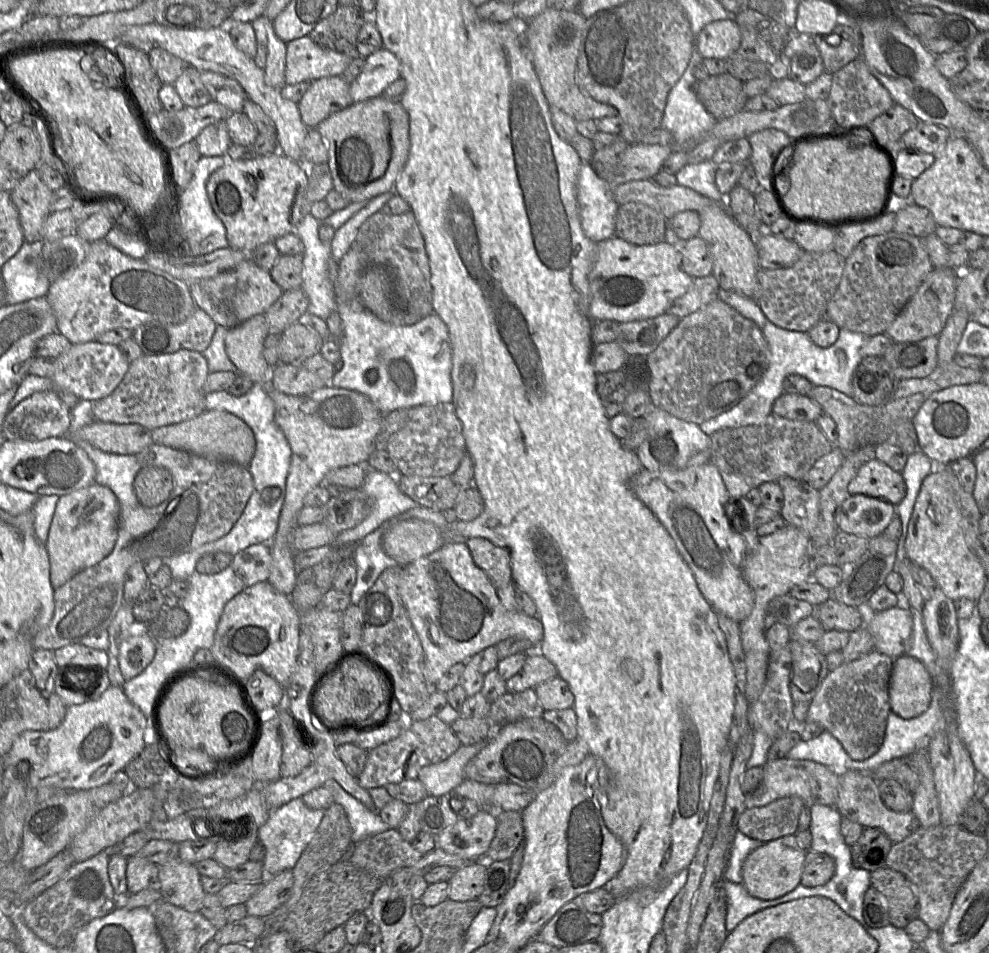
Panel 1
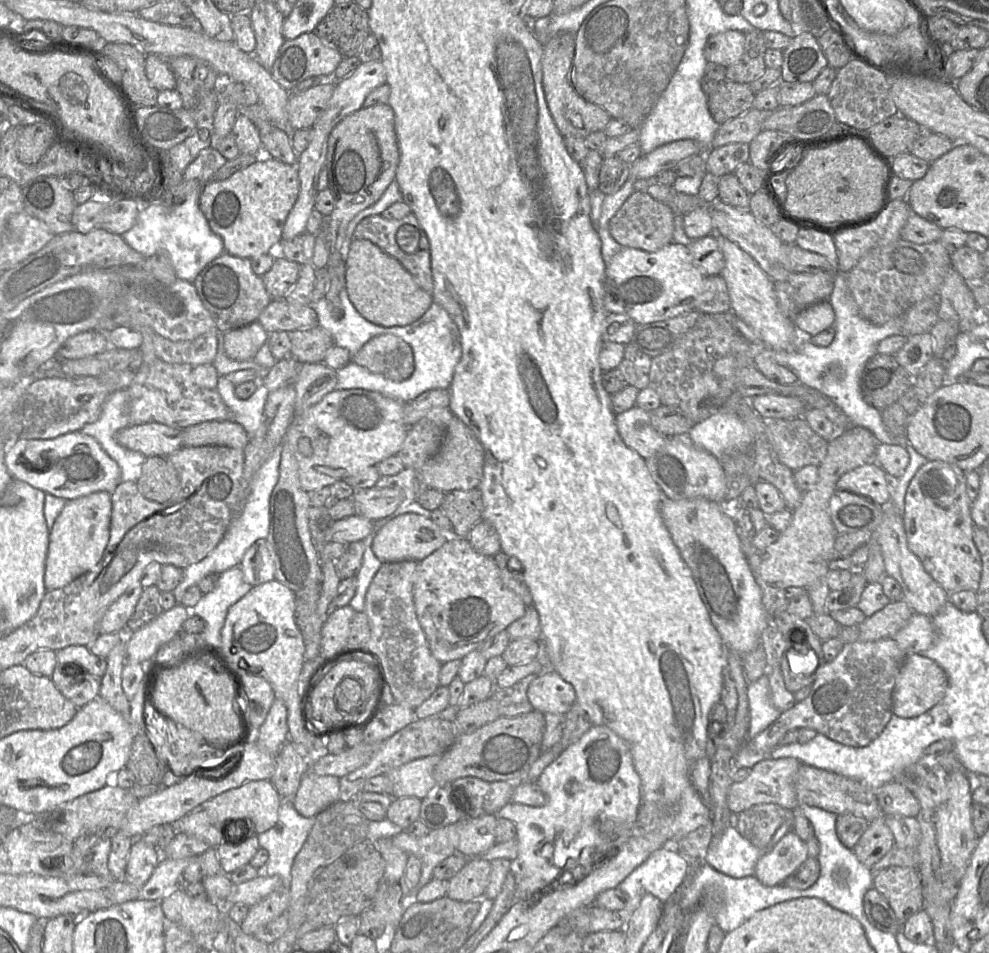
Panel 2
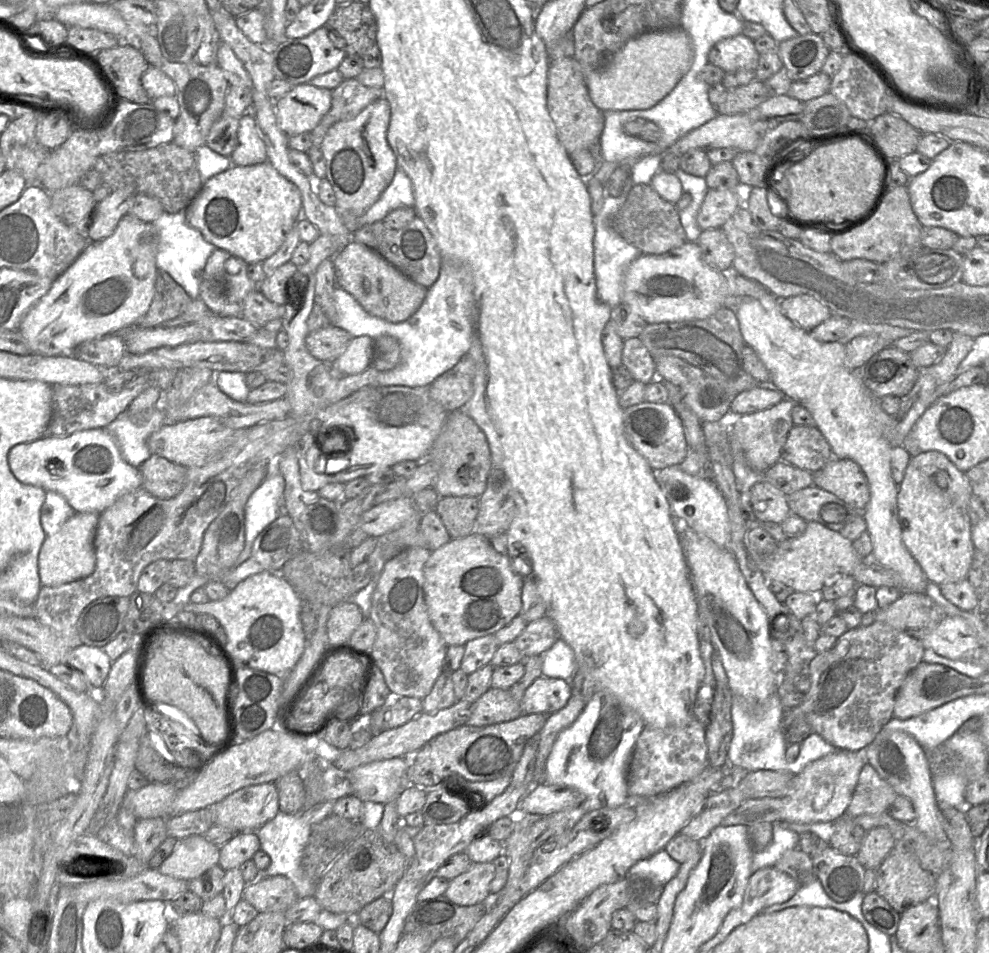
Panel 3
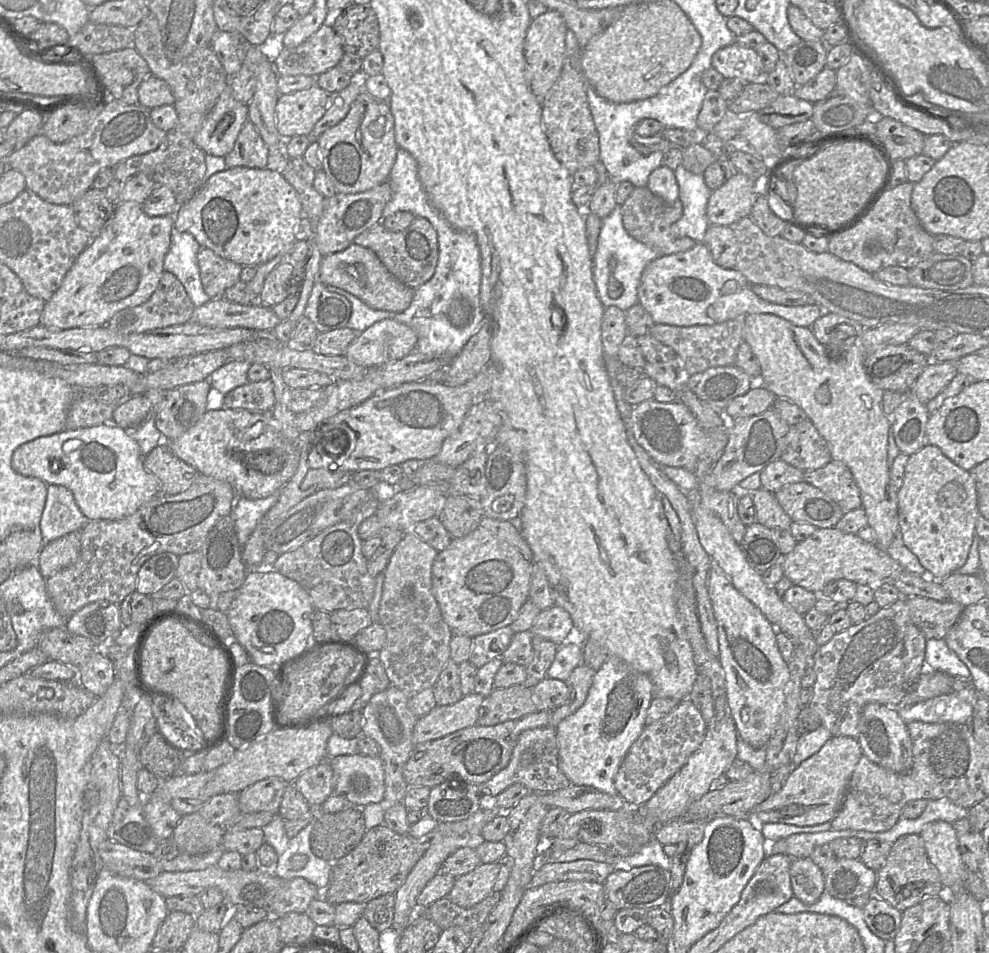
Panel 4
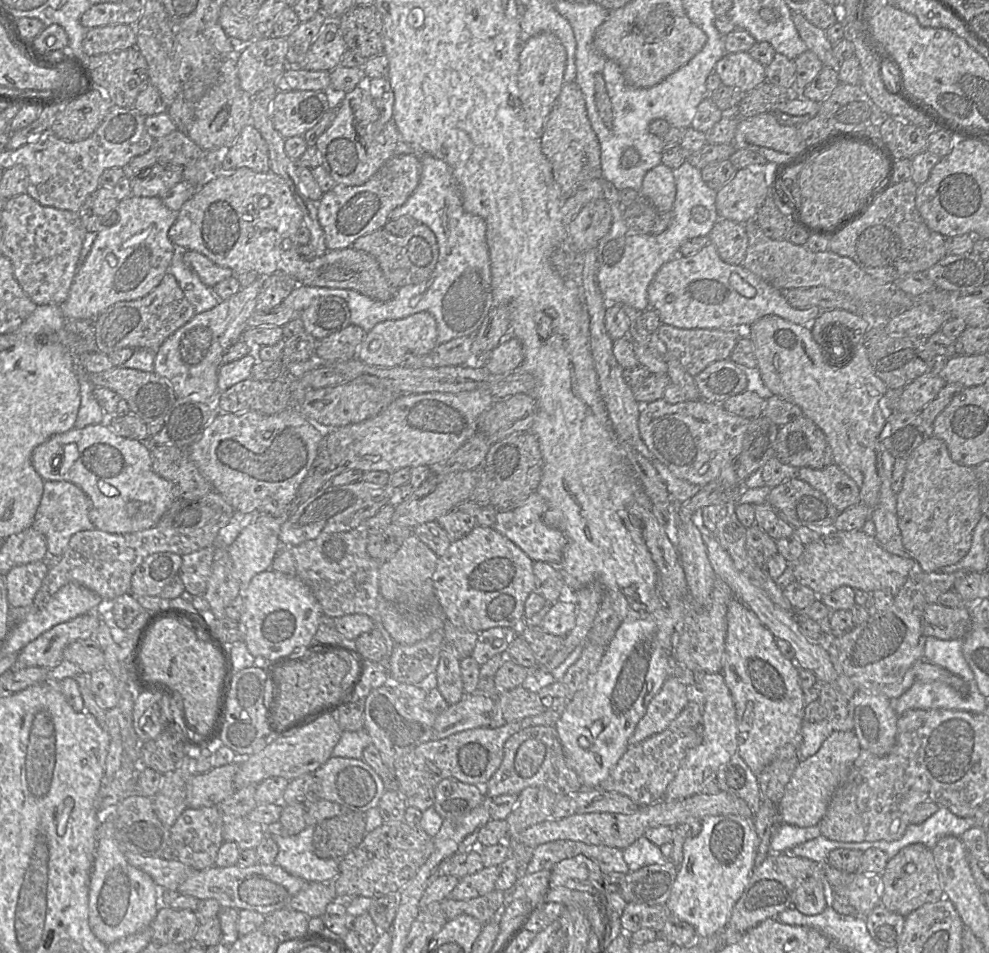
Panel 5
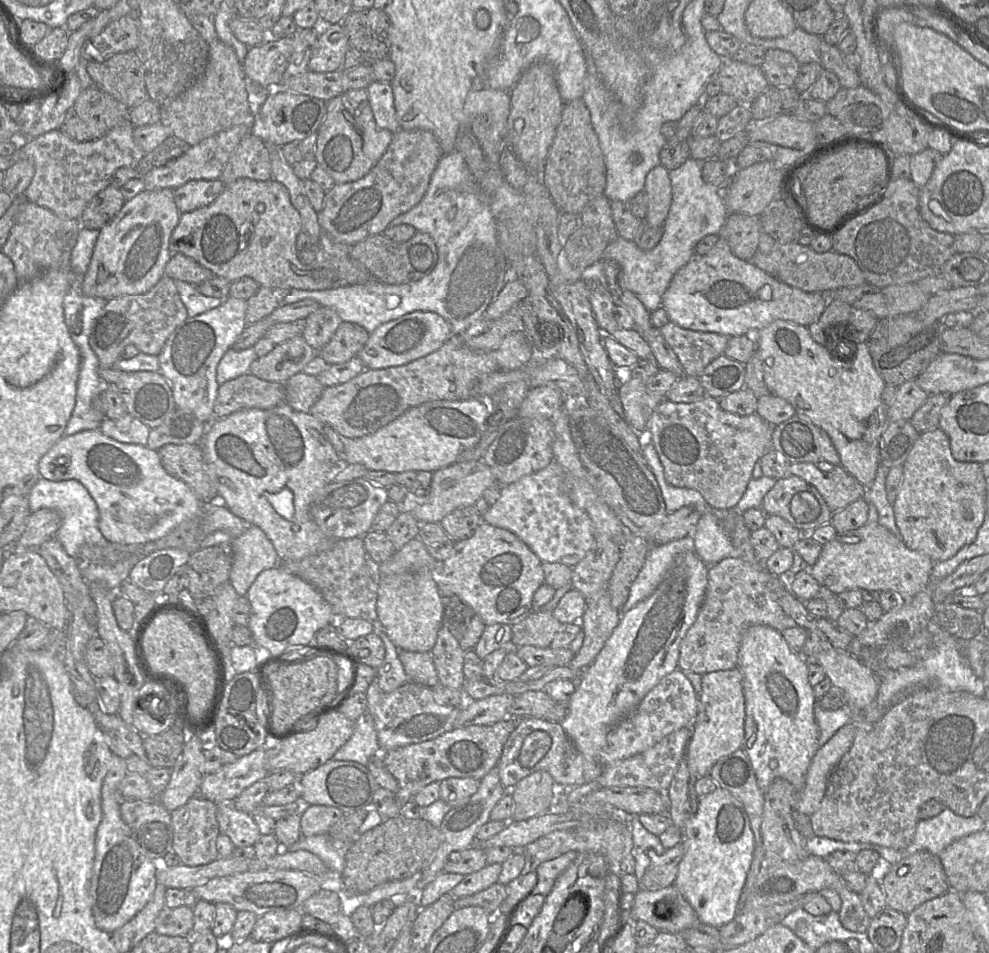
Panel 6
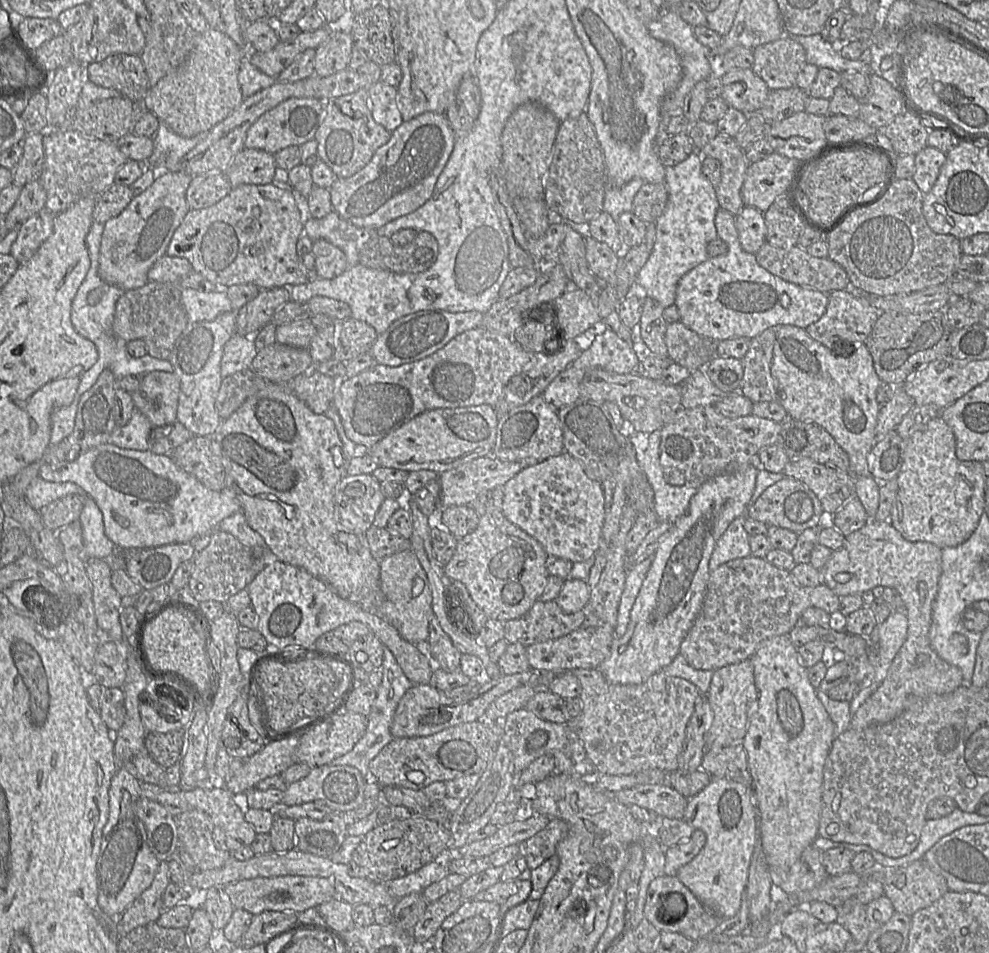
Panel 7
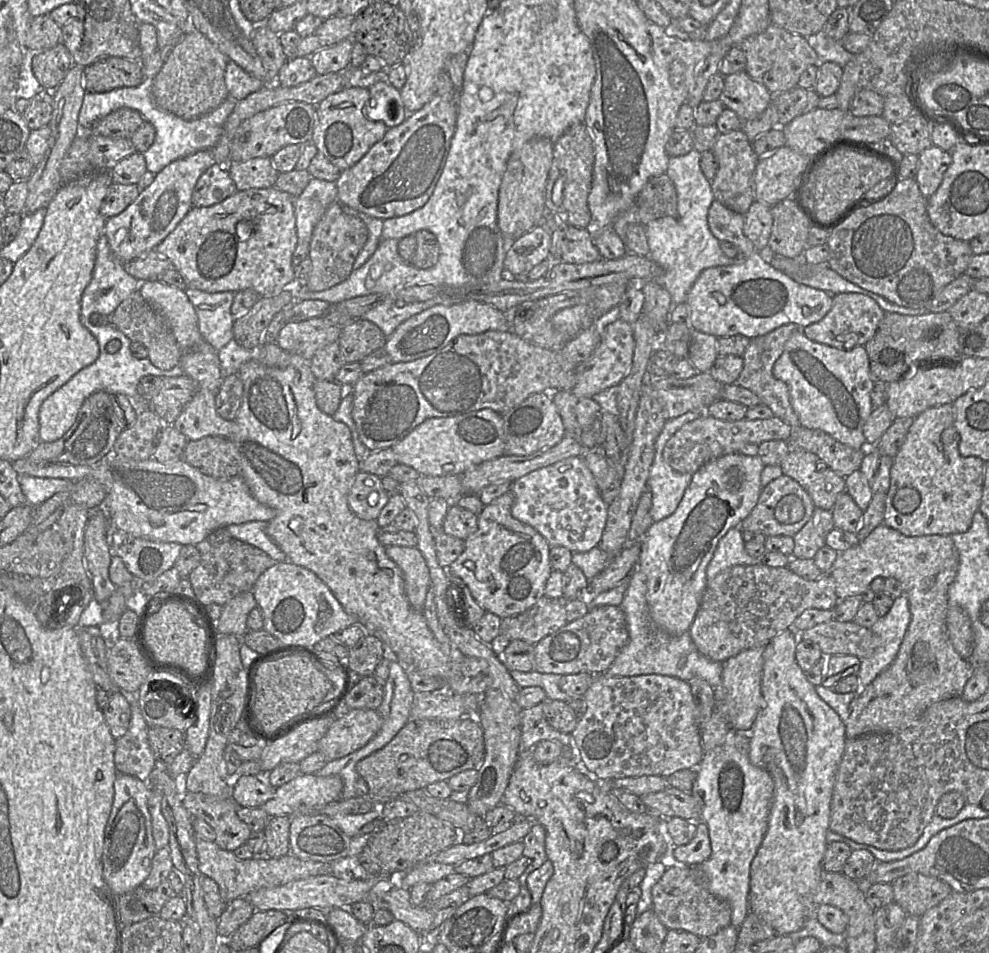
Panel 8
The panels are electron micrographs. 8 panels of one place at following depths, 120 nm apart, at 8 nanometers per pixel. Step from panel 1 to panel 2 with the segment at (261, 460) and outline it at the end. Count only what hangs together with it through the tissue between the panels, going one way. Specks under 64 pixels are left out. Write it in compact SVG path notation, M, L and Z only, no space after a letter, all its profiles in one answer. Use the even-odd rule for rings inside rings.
M219 376L217 389L223 402L234 414L234 421L241 424L251 438L263 423L264 408L270 392L258 382L256 391L249 398L242 399L236 395L235 388L225 376ZM281 445L275 449L270 458L260 467L251 481L250 493L244 504L243 510L231 521L223 539L201 561L184 568L184 576L181 583L173 590L176 603L182 603L186 590L209 573L223 573L238 566L248 548L259 539L268 537L270 529L270 497L279 480L279 468L281 461Z

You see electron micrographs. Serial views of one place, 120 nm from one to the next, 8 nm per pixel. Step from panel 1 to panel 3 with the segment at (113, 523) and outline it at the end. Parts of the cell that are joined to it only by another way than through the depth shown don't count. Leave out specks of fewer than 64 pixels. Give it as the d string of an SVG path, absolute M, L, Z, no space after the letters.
M75 513L58 532L47 536L38 557L38 572L42 587L60 586L91 575L96 566L94 536L99 513Z

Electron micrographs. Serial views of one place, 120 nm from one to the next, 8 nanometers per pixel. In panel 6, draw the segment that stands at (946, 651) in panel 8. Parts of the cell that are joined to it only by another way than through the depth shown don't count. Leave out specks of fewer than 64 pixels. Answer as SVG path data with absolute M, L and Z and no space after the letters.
M876 522L845 533L837 533L823 545L817 562L805 568L809 569L822 589L835 595L848 590L880 593L889 590L898 593L906 601L930 585L934 563L929 556L908 548L901 537L895 536Z

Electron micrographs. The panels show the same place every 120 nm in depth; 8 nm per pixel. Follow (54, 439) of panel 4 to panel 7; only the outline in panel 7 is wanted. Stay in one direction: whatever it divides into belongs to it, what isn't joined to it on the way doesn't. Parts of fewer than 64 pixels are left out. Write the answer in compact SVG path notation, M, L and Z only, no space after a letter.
M111 443L86 451L60 469L53 469L42 462L38 476L49 482L73 482L80 486L101 510L105 534L120 549L193 542L202 536L210 536L218 530L217 525L221 520L241 511L238 500L226 486L221 491L207 488L194 476L179 468L169 455L159 455L149 450L123 449Z

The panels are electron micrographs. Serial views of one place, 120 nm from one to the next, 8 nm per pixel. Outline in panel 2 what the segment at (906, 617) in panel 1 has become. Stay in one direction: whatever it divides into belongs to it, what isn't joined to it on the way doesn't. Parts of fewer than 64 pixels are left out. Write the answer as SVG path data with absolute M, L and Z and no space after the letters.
M914 613L908 623L893 637L907 655L921 654L935 642L936 634L932 617Z

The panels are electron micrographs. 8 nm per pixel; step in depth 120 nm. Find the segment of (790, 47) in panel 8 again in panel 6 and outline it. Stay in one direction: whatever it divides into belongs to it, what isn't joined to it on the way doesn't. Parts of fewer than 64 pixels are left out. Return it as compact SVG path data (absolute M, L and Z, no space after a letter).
M768 49L760 66L770 86L794 87L800 63L791 53Z

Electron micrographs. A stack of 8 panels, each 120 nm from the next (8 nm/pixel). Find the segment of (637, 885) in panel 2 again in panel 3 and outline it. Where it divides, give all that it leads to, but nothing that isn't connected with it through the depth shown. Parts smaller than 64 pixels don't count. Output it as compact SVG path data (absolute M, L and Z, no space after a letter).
M662 849L649 858L634 864L628 870L626 877L649 880L664 887L677 875L680 865L679 862L670 857L665 849Z

